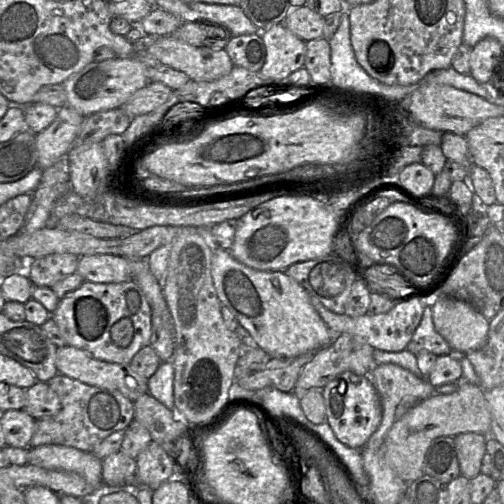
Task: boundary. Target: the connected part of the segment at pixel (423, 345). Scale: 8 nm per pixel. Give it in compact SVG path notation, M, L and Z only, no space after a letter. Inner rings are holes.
M425 307L421 321L408 343L406 350L416 356L420 352L431 352L437 356L451 353L451 347L434 327L432 307Z

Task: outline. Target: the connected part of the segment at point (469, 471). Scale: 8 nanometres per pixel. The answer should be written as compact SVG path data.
M465 432L454 437L461 475L469 480L481 473L487 438L488 435L476 432Z

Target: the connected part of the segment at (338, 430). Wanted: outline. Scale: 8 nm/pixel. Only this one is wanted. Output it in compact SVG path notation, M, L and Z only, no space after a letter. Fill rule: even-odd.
M346 371L337 375L322 389L326 421L337 439L351 448L361 450L382 420L379 394L368 375Z

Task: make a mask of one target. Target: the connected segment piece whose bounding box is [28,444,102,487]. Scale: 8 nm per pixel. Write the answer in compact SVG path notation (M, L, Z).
M42 445L30 448L28 464L75 472L93 487L102 486L102 460L91 452L62 445Z

